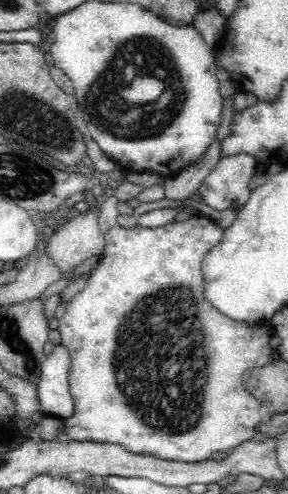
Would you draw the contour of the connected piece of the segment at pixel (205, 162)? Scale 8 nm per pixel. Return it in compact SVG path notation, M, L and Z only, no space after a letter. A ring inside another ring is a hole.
M215 139L197 164L191 165L173 178L164 179L165 196L177 200L177 198L187 198L191 192L196 192L197 187L211 172L211 168L219 162L219 150L220 142Z

